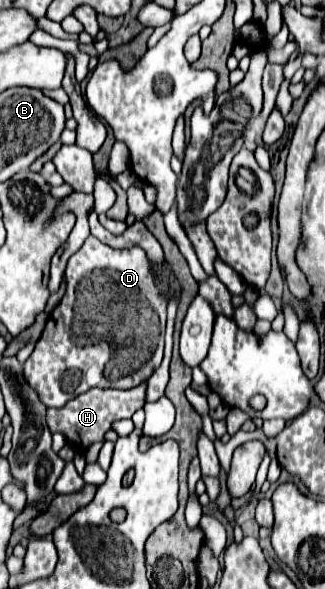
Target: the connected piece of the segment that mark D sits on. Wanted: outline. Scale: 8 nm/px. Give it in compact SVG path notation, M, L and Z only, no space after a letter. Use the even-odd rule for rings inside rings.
M88 237L86 243L82 245L82 249L80 249L76 255L70 257L68 267L66 267L66 281L68 281L66 295L62 297L62 301L58 303L58 307L50 313L42 337L38 339L38 343L36 343L36 347L34 347L34 351L32 351L32 355L30 355L28 361L24 363L24 379L26 379L26 383L38 393L40 401L42 401L46 407L62 407L64 403L68 403L70 399L82 395L84 391L88 391L88 389L92 389L92 387L130 389L130 387L138 385L140 381L146 381L146 379L154 373L154 369L156 369L156 367L160 365L160 361L162 361L162 349L164 349L164 327L166 327L166 305L168 305L166 293L168 293L168 289L170 289L170 283L176 281L176 277L174 277L172 267L168 265L168 261L164 261L164 263L158 265L158 275L152 275L152 273L156 273L156 269L154 269L152 261L148 259L148 255L146 255L144 249L132 247L132 249L118 251L118 249L112 249L112 247L104 245L104 243L100 243L96 237ZM108 361L110 361L110 363L124 363L124 369L120 369L122 365L114 365L114 369L108 369Z

